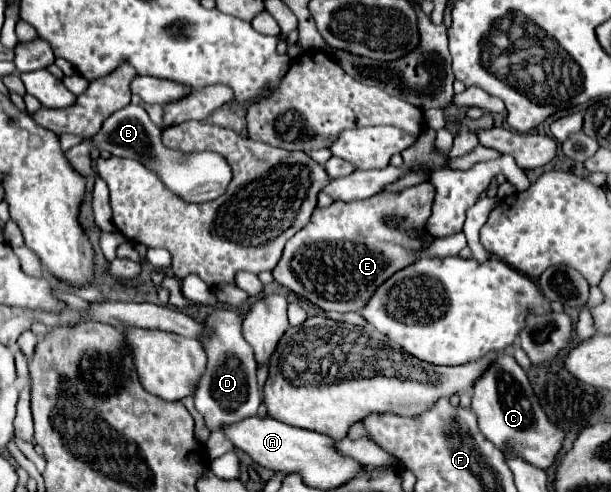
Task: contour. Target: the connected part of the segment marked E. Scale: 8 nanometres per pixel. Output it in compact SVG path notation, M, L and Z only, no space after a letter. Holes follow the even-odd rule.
M422 182L410 188L404 188L396 194L378 194L368 200L354 200L354 202L332 202L328 208L314 210L310 222L298 230L284 246L284 254L278 262L278 266L272 270L272 276L278 284L290 288L298 296L304 296L306 300L314 302L322 310L328 312L358 312L366 300L372 296L372 292L394 272L402 270L402 266L408 266L418 260L420 248L426 246L422 238L414 234L412 228L424 230L426 220L430 216L434 200L434 186L430 182ZM386 214L394 214L400 222L400 228L388 228L382 218Z

